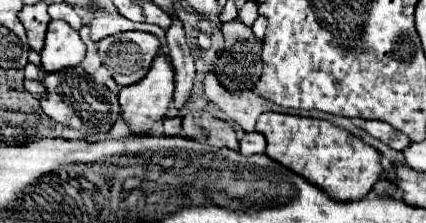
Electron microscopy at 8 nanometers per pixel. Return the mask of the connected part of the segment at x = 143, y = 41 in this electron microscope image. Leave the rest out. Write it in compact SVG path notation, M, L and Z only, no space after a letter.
M122 31L98 41L98 55L102 63L122 87L138 83L150 69L158 51L158 37L146 31Z

